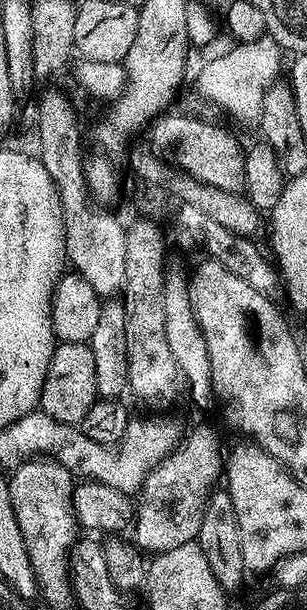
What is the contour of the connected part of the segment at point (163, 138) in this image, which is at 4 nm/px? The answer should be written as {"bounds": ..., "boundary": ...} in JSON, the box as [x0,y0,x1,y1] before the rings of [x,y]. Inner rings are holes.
{"bounds":[150,114,246,193],"boundary":[[[166,114],[153,125],[154,130],[150,136],[154,139],[153,147],[158,150],[170,148],[174,144],[173,159],[188,174],[201,180],[210,187],[218,187],[220,190],[241,193],[246,186],[246,154],[244,144],[241,144],[232,133],[218,124],[205,124],[202,120],[193,120],[190,116],[170,116]]]}

